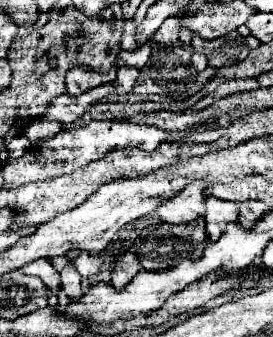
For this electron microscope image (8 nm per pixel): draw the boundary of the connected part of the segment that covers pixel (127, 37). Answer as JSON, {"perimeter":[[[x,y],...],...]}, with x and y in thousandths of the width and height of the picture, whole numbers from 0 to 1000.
{"perimeter":[[[465,59],[465,65],[458,65],[451,113],[443,113],[436,136],[443,136],[443,148],[473,148],[473,154],[487,154],[487,148],[502,142],[502,125],[495,125],[495,71],[487,71],[487,59]]]}

